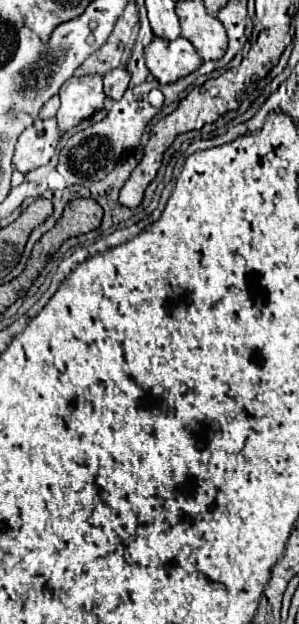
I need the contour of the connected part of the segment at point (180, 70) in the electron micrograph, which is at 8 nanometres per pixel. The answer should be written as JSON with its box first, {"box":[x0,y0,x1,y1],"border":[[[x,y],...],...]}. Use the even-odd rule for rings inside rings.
{"box":[146,38,200,86],"border":[[[156,38],[146,48],[146,68],[162,86],[192,74],[200,64],[198,52],[186,38],[176,38],[174,42]]]}

